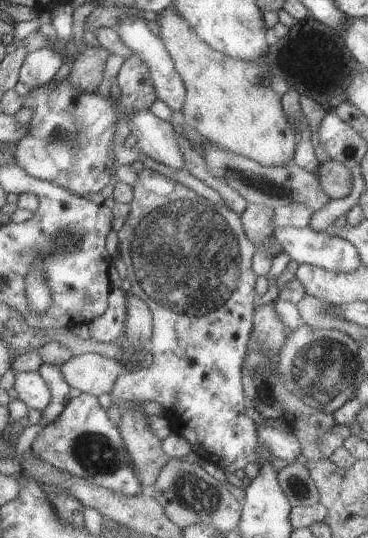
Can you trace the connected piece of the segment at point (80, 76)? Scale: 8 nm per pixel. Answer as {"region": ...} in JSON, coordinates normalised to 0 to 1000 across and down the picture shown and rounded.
{"region":[[[258,87],[236,91],[201,113],[188,151],[215,162],[220,169],[258,175],[274,151],[285,147],[285,125],[291,110],[310,102],[291,95],[285,87]]]}

